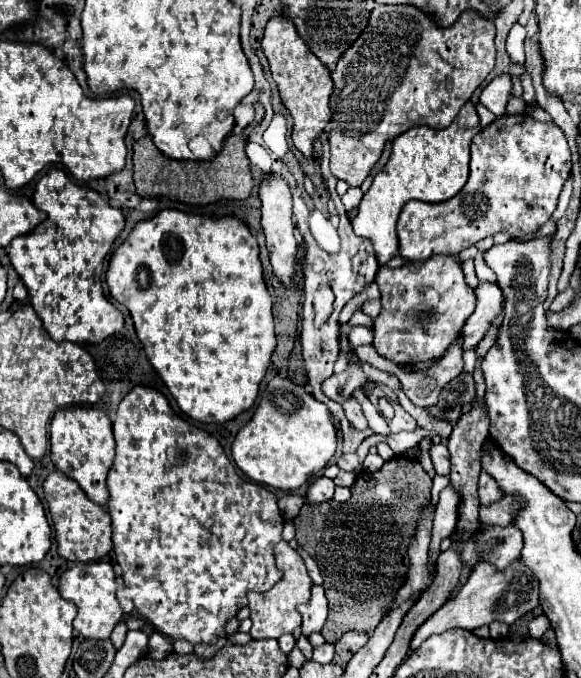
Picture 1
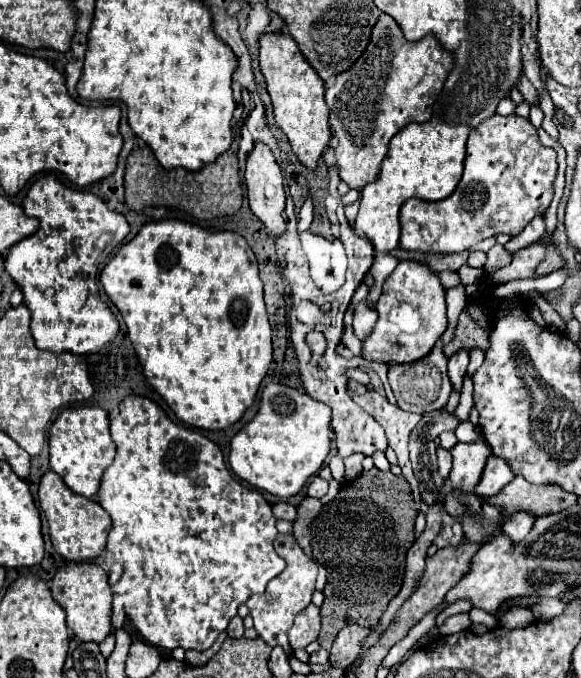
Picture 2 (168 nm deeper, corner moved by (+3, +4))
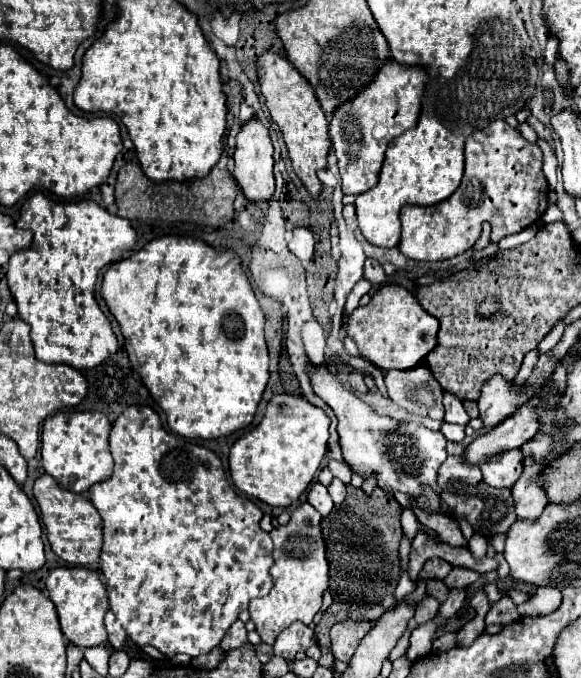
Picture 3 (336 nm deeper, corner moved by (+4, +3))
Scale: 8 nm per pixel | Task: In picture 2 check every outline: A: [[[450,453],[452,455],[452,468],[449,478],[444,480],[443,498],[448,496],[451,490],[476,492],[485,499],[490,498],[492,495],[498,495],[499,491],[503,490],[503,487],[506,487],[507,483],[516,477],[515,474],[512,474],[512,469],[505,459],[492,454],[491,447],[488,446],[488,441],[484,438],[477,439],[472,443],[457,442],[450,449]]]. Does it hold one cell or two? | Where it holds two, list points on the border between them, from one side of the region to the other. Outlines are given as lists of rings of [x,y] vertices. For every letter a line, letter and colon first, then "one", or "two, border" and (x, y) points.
A: two, border (492, 454), (482, 468), (482, 473), (474, 486), (474, 491)

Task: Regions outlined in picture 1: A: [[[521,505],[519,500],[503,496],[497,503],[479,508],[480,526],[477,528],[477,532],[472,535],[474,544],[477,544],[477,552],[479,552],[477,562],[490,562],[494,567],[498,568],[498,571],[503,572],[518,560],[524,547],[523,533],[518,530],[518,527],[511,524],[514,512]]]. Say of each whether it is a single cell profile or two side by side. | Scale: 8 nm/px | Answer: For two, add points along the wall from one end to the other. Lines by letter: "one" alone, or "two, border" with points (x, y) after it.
A: two, border (510, 524), (500, 526), (482, 523), (480, 525)

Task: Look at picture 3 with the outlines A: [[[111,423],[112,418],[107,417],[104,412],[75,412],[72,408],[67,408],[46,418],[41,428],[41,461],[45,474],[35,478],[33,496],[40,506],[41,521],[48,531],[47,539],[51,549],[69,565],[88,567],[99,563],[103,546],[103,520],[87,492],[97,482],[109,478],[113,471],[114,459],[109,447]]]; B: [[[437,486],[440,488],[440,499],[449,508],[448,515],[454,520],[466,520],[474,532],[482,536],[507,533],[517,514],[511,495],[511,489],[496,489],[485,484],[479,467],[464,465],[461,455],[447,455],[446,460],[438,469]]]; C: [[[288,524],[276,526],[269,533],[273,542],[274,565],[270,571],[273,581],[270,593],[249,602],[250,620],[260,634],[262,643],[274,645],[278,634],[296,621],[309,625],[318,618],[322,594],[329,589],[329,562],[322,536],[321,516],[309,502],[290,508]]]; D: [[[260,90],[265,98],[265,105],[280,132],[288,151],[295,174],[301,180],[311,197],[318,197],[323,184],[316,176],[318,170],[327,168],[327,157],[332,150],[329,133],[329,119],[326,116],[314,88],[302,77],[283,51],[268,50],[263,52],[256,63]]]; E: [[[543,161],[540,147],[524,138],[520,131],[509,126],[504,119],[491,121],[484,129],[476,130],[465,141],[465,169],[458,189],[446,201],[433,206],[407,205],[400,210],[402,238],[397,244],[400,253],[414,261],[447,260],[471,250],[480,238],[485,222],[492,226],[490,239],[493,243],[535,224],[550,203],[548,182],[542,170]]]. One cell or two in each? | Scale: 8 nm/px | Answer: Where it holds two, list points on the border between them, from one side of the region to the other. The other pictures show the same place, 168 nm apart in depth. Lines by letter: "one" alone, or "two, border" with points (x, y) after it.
A: two, border (45, 473), (49, 473), (61, 487), (72, 492), (86, 494)
B: one
C: one
D: one
E: one

